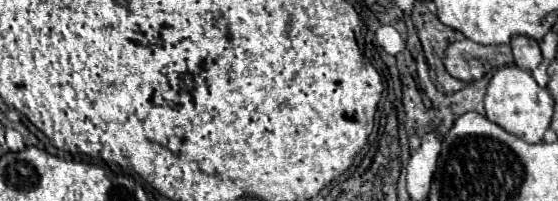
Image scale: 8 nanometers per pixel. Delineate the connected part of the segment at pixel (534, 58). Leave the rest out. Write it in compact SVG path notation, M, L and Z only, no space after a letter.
M513 37L511 49L515 57L515 65L527 71L533 71L541 63L541 49L539 43L531 37Z

